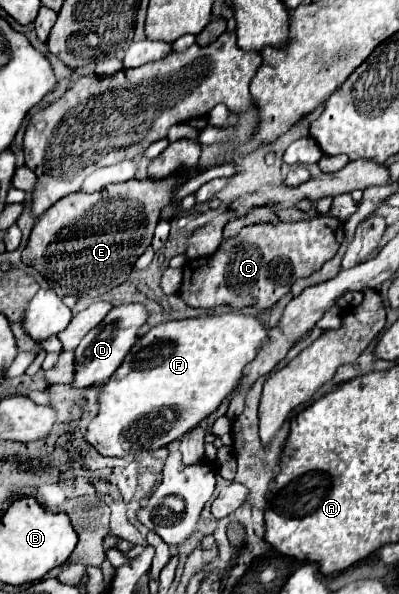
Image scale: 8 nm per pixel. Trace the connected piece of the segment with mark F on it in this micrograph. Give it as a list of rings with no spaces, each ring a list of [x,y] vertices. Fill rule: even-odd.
[[[243,312],[169,320],[151,328],[103,386],[99,414],[85,440],[103,456],[131,458],[179,440],[235,392],[245,366],[267,342],[269,328]]]

